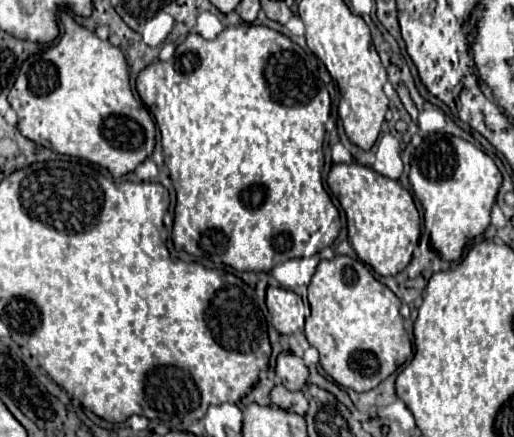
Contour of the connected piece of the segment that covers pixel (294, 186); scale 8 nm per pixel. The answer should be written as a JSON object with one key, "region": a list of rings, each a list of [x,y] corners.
{"region":[[[245,24],[225,28],[215,40],[205,40],[199,34],[191,32],[181,44],[177,44],[173,56],[175,58],[169,58],[167,62],[157,60],[151,66],[147,66],[137,76],[135,88],[143,104],[153,114],[161,132],[165,166],[169,168],[171,182],[177,195],[172,229],[172,240],[177,250],[185,250],[197,258],[205,256],[215,264],[225,264],[241,272],[271,272],[271,268],[281,262],[287,262],[291,258],[313,256],[321,248],[331,246],[339,236],[339,228],[341,228],[339,210],[331,202],[321,180],[323,136],[325,136],[325,122],[330,118],[331,98],[323,80],[317,74],[317,66],[311,64],[307,52],[299,48],[295,42],[291,42],[287,36],[267,26]]]}

